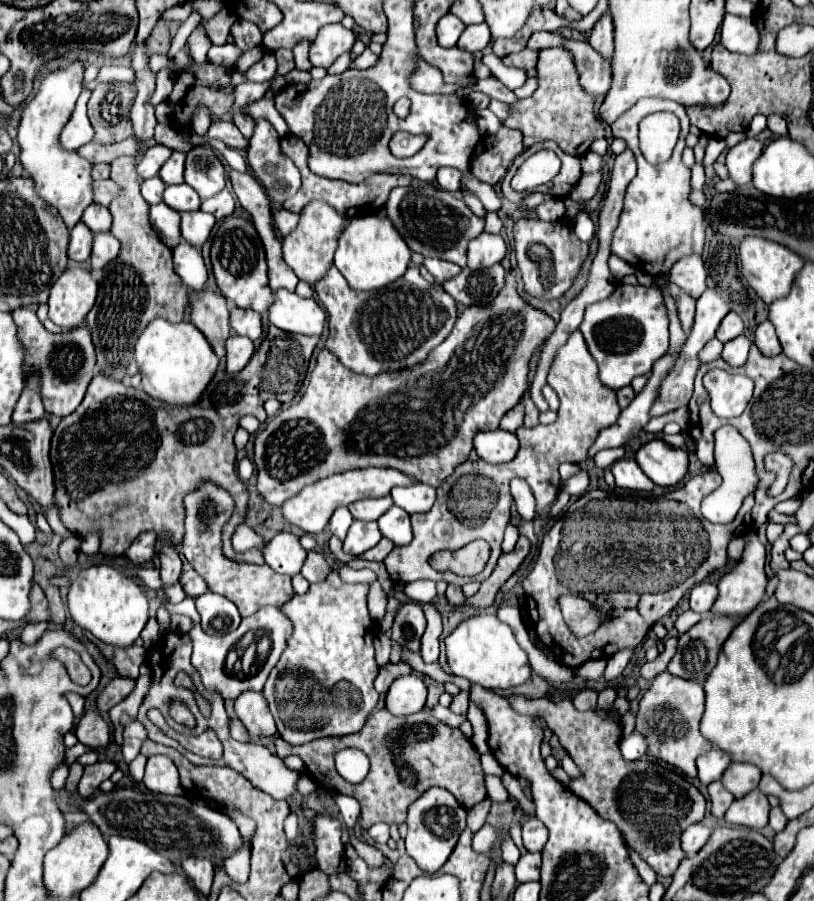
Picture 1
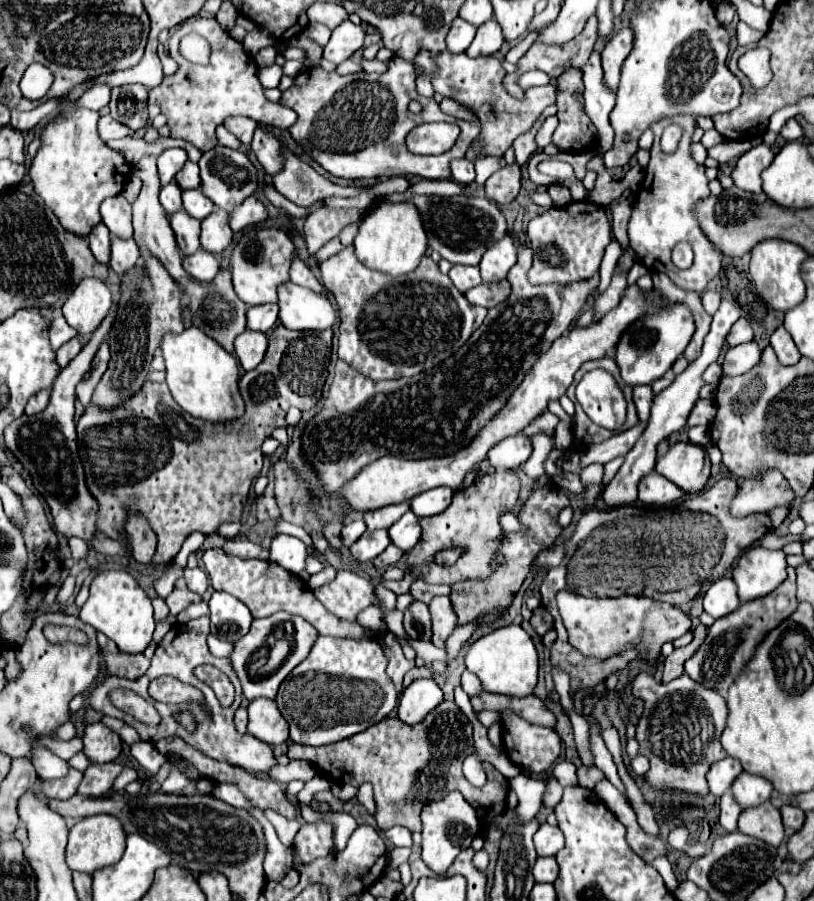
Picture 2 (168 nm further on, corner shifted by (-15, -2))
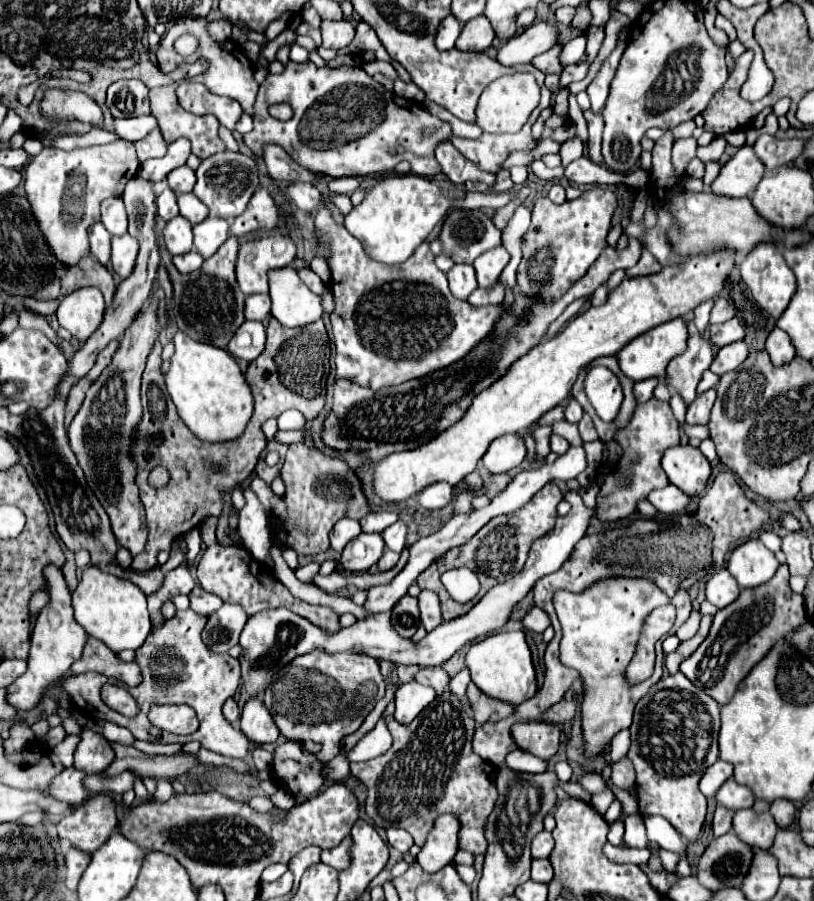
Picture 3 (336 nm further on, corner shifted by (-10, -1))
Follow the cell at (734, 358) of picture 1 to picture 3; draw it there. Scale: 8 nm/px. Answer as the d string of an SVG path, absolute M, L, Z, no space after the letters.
M732 342L718 350L714 362L710 364L710 370L718 376L736 370L748 356L748 346L744 342Z

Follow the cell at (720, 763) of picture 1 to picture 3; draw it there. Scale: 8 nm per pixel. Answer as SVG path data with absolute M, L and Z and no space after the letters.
M718 760L718 762L714 762L706 772L704 772L704 776L702 776L702 780L700 780L700 792L704 794L704 796L714 796L716 792L718 792L718 788L728 780L732 776L732 766L728 764L728 762L724 762L724 760Z

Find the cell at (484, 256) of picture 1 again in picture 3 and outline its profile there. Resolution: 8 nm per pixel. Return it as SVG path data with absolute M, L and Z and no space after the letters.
M502 246L488 250L486 254L478 256L474 262L474 268L476 268L476 278L478 278L480 288L494 286L498 282L500 272L508 264L508 260L510 260L510 254Z

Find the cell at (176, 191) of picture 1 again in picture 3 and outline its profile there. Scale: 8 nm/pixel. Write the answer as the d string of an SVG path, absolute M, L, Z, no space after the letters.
M192 192L178 196L178 206L180 206L180 214L186 220L190 220L190 224L198 224L208 216L208 208Z

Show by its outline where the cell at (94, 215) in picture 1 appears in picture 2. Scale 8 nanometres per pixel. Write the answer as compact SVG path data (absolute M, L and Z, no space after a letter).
M109 197L101 205L101 219L111 231L111 235L121 237L121 239L131 239L133 237L133 227L131 227L131 205L127 203L125 197Z

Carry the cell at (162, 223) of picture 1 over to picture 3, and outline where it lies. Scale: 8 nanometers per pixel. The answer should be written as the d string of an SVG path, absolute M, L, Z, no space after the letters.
M182 216L166 222L164 230L162 230L162 236L164 236L166 250L172 256L186 254L186 252L192 250L192 224Z

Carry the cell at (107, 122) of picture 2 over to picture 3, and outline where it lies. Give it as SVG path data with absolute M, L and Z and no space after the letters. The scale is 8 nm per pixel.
M152 114L148 116L138 116L138 118L124 118L124 120L116 120L116 134L124 140L132 140L138 142L142 138L146 138L154 128L158 128L158 122Z

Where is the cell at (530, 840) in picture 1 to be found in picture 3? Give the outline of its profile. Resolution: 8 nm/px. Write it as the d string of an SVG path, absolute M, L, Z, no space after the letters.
M542 830L534 840L532 840L532 858L548 858L554 848L554 838L550 832Z

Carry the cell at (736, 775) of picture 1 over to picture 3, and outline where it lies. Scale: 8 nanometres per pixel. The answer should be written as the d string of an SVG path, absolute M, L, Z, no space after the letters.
M730 778L716 792L716 800L718 800L720 806L736 812L736 810L742 810L742 808L752 808L754 794L750 792L750 788L742 786L742 784L734 782L734 778Z

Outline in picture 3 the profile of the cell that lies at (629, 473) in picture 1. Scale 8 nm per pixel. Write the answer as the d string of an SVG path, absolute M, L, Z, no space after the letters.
M668 484L666 488L650 492L648 502L654 504L660 512L674 516L674 514L682 514L690 506L692 498L686 496L682 490L678 490L674 484Z

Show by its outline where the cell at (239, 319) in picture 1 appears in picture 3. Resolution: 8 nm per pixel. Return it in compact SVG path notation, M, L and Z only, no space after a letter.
M252 294L246 298L246 320L266 320L270 316L270 296Z

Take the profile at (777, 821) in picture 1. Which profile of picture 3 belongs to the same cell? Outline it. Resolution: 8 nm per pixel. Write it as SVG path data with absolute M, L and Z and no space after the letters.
M774 800L770 806L770 814L774 816L778 828L790 828L794 824L796 808L790 800Z

